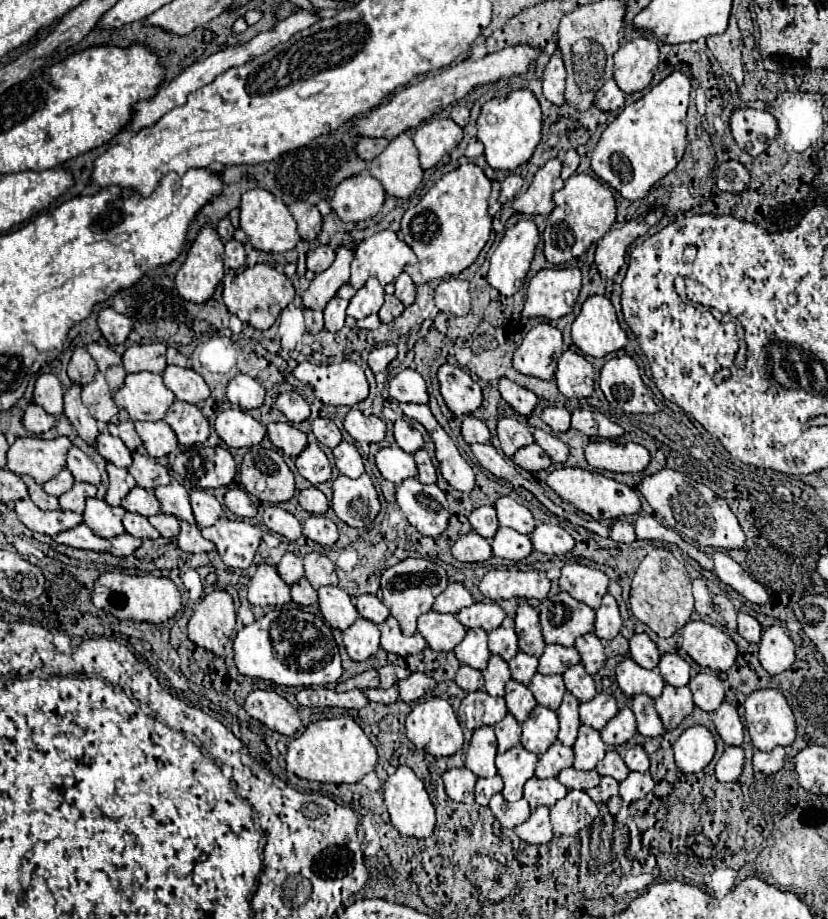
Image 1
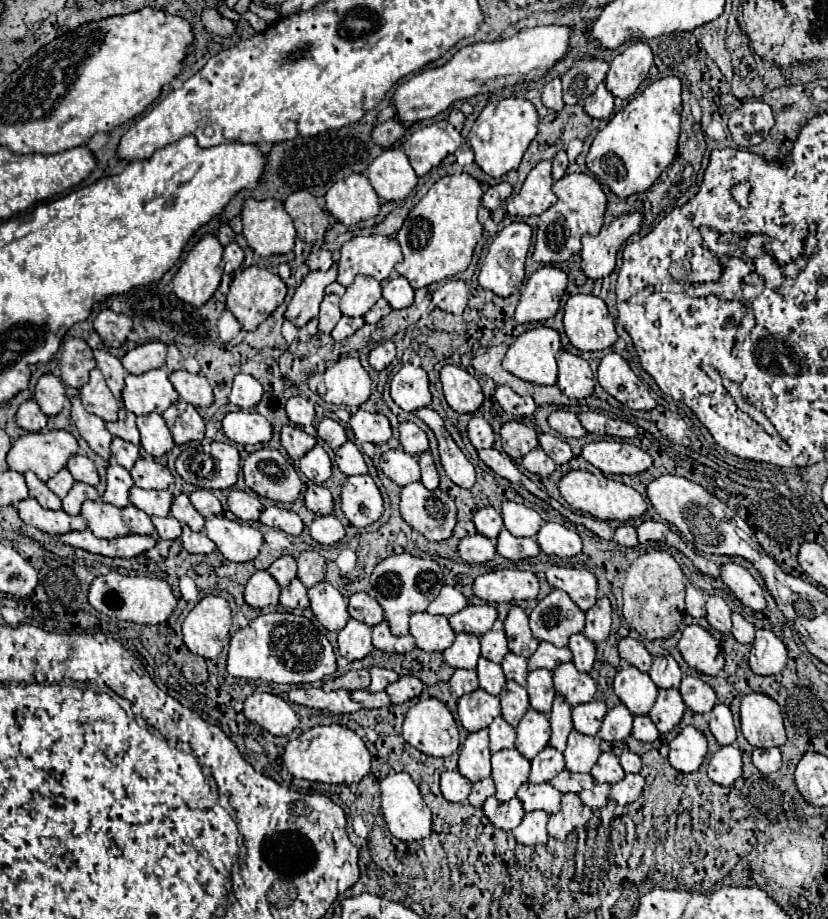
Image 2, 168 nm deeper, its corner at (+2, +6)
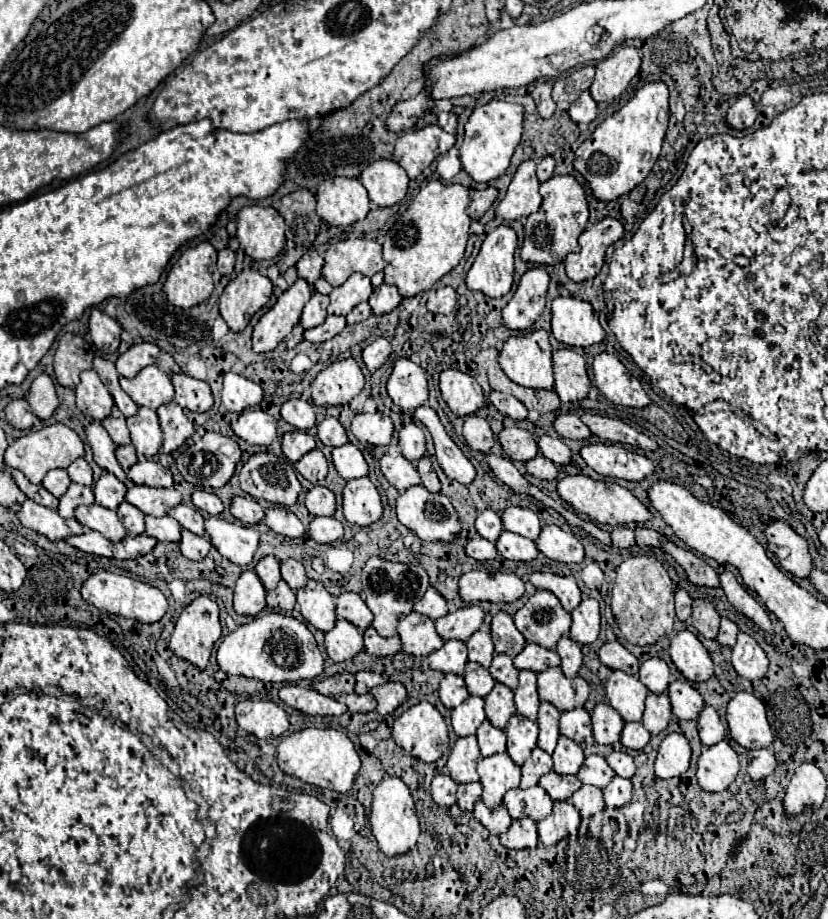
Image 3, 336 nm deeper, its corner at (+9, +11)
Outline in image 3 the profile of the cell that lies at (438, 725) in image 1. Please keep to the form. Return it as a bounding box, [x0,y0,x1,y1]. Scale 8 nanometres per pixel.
[391,701,449,763]

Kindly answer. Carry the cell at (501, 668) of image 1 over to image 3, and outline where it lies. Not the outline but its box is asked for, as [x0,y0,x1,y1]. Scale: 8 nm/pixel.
[465,661,495,697]

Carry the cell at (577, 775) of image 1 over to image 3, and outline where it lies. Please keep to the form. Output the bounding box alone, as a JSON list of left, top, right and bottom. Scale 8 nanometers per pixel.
[539,771,581,801]

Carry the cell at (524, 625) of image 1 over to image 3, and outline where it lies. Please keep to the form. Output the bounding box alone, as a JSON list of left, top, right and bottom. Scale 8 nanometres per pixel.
[491,611,527,657]

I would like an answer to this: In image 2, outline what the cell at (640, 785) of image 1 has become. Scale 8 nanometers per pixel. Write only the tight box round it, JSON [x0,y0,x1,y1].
[610,774,644,806]

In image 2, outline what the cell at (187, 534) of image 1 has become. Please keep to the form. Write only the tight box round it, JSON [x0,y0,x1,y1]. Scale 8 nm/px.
[182,524,216,554]

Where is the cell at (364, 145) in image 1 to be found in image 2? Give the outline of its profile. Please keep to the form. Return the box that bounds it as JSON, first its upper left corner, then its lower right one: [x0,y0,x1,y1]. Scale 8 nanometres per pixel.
[372,118,408,148]

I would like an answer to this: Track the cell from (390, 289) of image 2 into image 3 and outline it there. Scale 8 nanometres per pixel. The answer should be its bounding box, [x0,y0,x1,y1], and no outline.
[369,283,401,315]

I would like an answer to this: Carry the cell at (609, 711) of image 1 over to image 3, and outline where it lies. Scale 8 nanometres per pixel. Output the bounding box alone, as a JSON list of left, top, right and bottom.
[559,707,591,743]

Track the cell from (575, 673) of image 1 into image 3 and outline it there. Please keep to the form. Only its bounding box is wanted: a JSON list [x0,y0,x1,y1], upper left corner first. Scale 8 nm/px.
[537,667,589,711]

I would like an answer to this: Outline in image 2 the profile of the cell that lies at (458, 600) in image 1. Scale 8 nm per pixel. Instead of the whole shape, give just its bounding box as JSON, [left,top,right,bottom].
[428,586,468,616]

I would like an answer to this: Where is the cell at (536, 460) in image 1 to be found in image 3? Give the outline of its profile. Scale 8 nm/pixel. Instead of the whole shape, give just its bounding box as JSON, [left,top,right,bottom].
[525,453,557,479]

